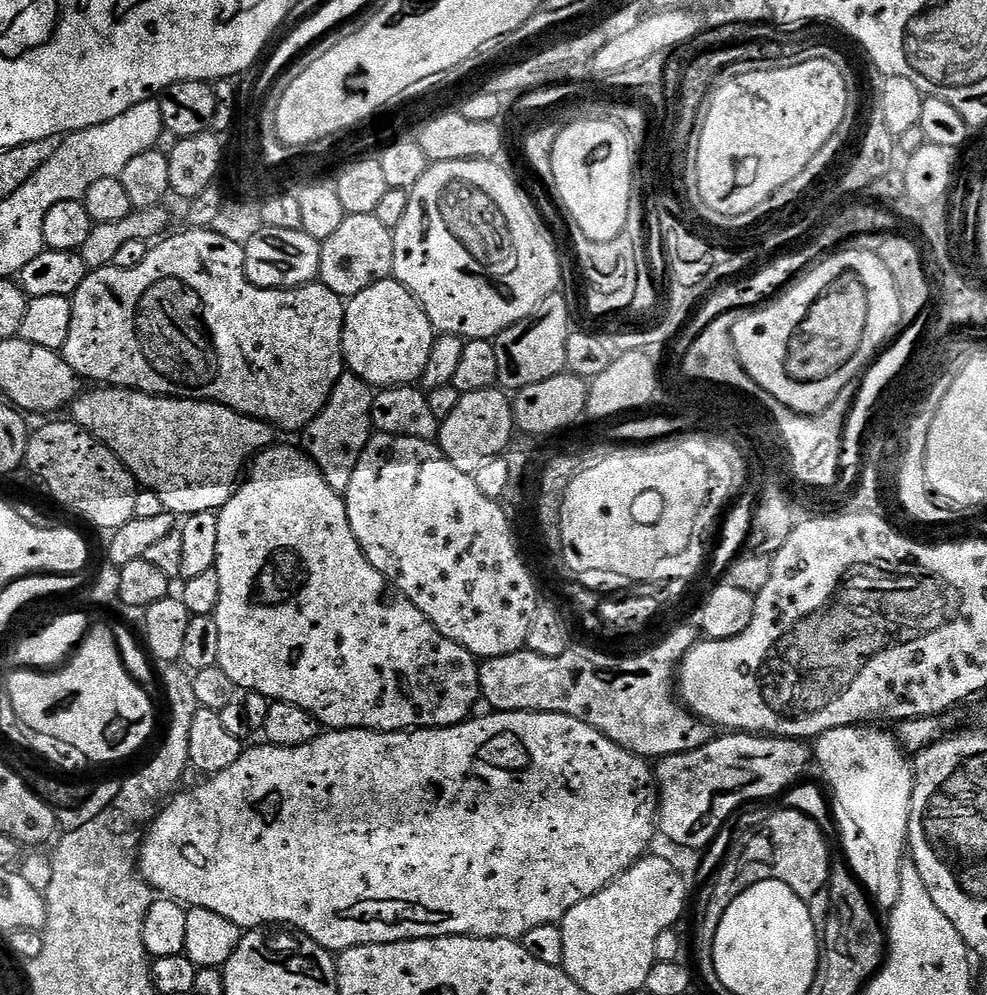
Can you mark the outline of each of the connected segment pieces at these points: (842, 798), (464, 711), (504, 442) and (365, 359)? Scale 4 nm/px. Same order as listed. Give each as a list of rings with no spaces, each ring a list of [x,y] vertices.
[[[853,726],[824,732],[815,737],[814,760],[820,763],[832,787],[830,796],[835,805],[837,802],[837,809],[857,823],[857,827],[874,843],[876,853],[882,858],[884,879],[878,904],[881,904],[881,909],[884,907],[884,910],[890,910],[896,904],[896,895],[900,893],[900,867],[906,862],[914,764],[899,739],[880,728],[883,727]]]
[[[273,446],[264,449],[251,461],[246,479],[232,493],[230,499],[218,509],[218,606],[215,610],[218,622],[218,667],[236,683],[237,689],[245,693],[257,692],[267,696],[269,701],[290,702],[302,706],[325,729],[369,728],[371,732],[407,732],[414,728],[449,728],[463,724],[471,717],[471,708],[480,694],[480,664],[458,642],[442,635],[436,627],[391,584],[387,578],[366,558],[354,530],[350,530],[350,518],[345,497],[334,491],[330,482],[320,473],[319,468],[307,452],[296,448]]]
[[[493,386],[461,395],[458,406],[454,406],[448,417],[440,421],[438,443],[444,452],[444,457],[454,462],[458,470],[475,474],[495,456],[504,456],[507,453],[513,443],[512,432],[516,431],[516,419],[512,413],[509,393],[499,386]]]
[[[395,278],[387,280],[379,280],[374,286],[370,286],[366,290],[362,290],[358,295],[351,297],[347,301],[344,310],[344,363],[347,371],[353,372],[354,375],[359,376],[360,379],[365,380],[368,384],[373,386],[412,386],[421,379],[423,370],[426,369],[426,364],[430,362],[430,354],[432,344],[437,340],[437,333],[432,327],[430,318],[426,314],[426,310],[422,310],[422,306],[413,296],[406,290],[406,286],[402,286]]]

